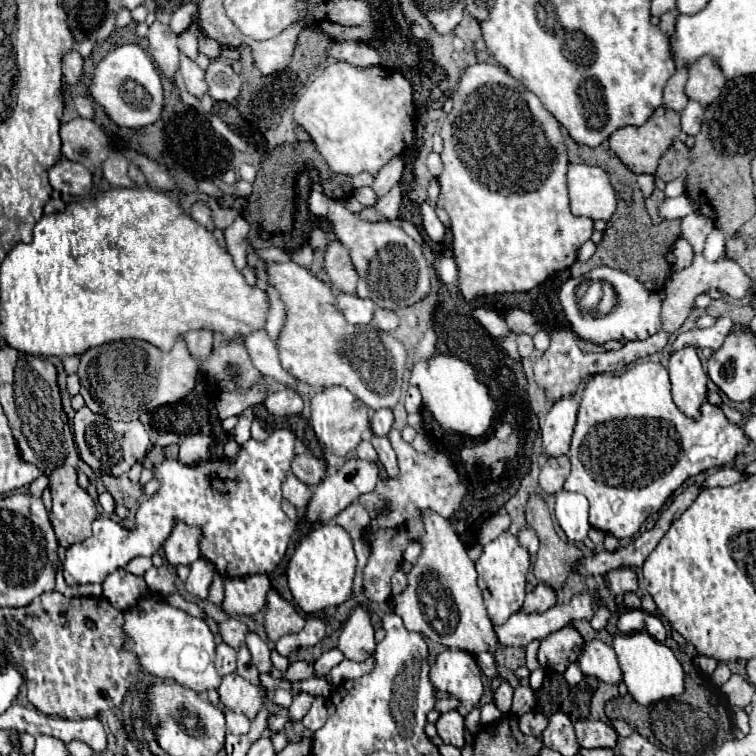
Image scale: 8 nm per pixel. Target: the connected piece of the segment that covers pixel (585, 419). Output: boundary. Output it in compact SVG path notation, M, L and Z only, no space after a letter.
M639 362L625 372L595 374L587 380L569 450L571 474L563 488L569 492L581 492L589 500L589 522L593 528L609 532L615 538L631 538L639 532L649 514L661 510L667 498L687 478L715 466L731 464L749 444L743 428L729 422L723 410L715 404L703 402L697 418L685 416L671 398L667 368L659 362Z

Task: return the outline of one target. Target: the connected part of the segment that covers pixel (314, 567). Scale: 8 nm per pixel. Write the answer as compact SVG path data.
M325 524L321 528L311 530L295 548L289 566L287 578L293 600L305 614L321 612L331 606L343 604L353 592L353 578L355 578L355 552L351 536L339 528L337 524Z

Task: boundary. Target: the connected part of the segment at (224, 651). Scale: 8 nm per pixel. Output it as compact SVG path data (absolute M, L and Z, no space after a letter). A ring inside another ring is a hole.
M219 644L219 646L217 646L215 668L217 668L219 676L227 676L227 674L235 672L235 660L237 660L235 648L231 648L231 646L227 646L227 644Z

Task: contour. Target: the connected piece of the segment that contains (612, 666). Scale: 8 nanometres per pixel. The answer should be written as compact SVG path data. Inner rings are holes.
M597 638L583 644L577 664L585 676L597 676L607 684L619 684L623 678L615 650Z

